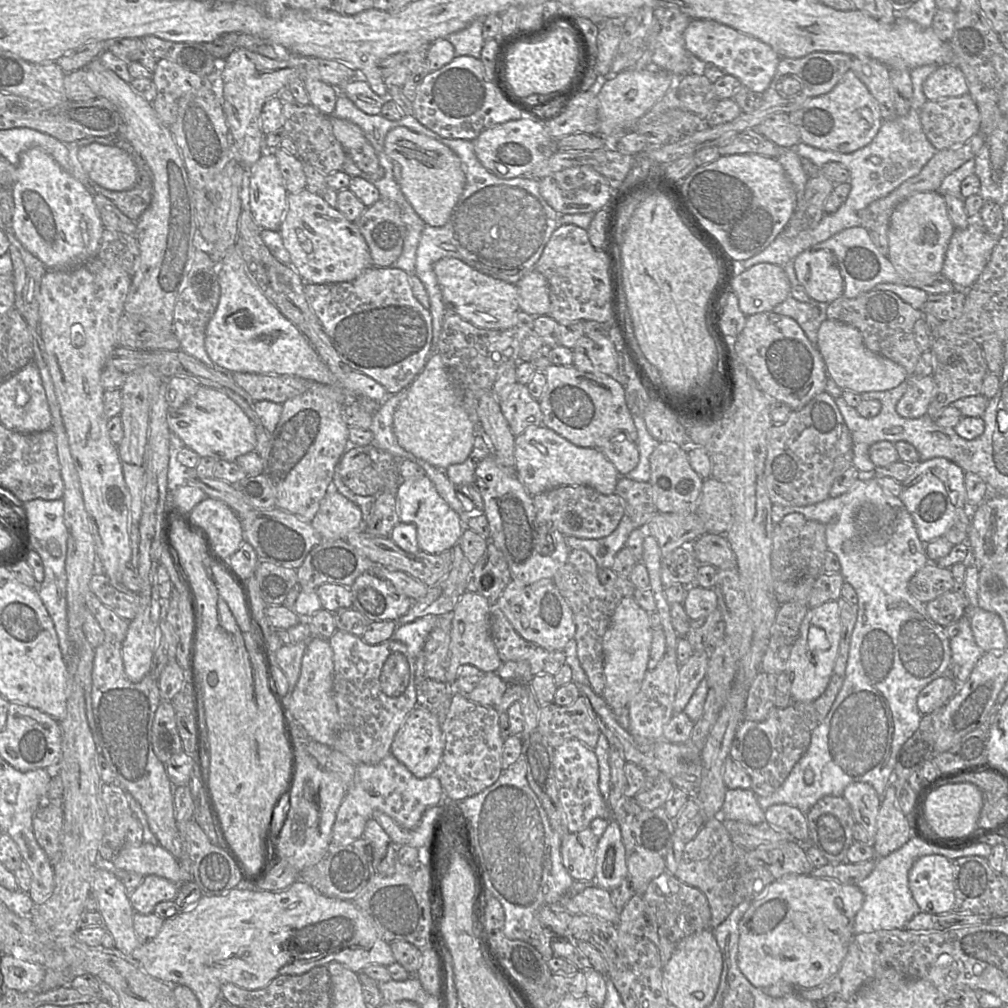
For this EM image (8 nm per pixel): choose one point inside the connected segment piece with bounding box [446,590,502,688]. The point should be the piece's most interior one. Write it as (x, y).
(471, 643)

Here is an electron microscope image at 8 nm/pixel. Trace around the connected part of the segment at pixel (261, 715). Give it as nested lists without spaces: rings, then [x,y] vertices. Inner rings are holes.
[[[174,521],[172,523],[170,538],[177,551],[180,563],[190,581],[197,603],[197,641],[194,666],[198,686],[198,754],[202,780],[211,808],[214,809],[215,814],[217,814],[219,819],[220,833],[222,833],[222,837],[224,838],[224,844],[240,858],[249,876],[253,879],[258,879],[261,877],[264,870],[271,864],[276,851],[274,842],[269,839],[270,824],[274,807],[283,795],[288,794],[288,788],[291,781],[293,756],[289,734],[289,722],[286,719],[287,711],[271,686],[267,673],[267,662],[257,646],[241,584],[208,558],[205,553],[202,539],[198,535],[189,532],[181,522]]]

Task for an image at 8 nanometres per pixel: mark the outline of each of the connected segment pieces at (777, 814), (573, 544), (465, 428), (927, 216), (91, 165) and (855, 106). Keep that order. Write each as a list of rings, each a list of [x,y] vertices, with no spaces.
[[[786,804],[771,805],[764,812],[767,823],[785,829],[798,843],[810,843],[805,812]]]
[[[624,514],[617,528],[602,539],[579,539],[565,536],[565,543],[571,550],[585,550],[596,561],[599,568],[611,568],[615,555],[625,547],[625,543],[633,530],[637,528],[631,519]]]
[[[433,353],[424,369],[407,387],[407,395],[394,413],[393,431],[403,449],[441,470],[461,464],[469,458],[476,438],[476,422],[466,411],[463,391],[450,375],[440,354]]]
[[[935,191],[914,194],[902,201],[891,215],[887,257],[904,279],[911,279],[917,273],[941,274],[955,230],[943,194]]]
[[[92,143],[79,148],[78,161],[90,181],[112,191],[131,189],[137,169],[129,152],[116,146]]]
[[[852,71],[827,94],[807,100],[798,110],[789,113],[800,134],[801,142],[838,153],[852,153],[869,145],[884,122],[878,103],[865,84]]]

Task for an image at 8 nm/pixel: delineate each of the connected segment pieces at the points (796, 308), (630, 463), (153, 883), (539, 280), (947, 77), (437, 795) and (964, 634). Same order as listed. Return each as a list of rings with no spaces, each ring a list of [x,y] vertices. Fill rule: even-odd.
[[[792,296],[777,305],[773,312],[795,320],[805,332],[809,341],[816,346],[820,325],[827,319],[826,309],[829,304],[812,300],[812,304],[803,303]]]
[[[625,434],[611,438],[599,449],[613,464],[620,477],[632,471],[639,462],[639,450],[635,442],[629,441]]]
[[[147,875],[140,885],[129,894],[129,900],[135,913],[151,914],[158,903],[174,901],[177,897],[179,886],[179,884],[166,878]]]
[[[536,270],[522,277],[516,284],[520,311],[531,316],[548,316],[550,290],[546,278]]]
[[[954,64],[938,67],[924,82],[923,92],[927,100],[959,97],[969,92],[967,80]]]
[[[388,754],[378,764],[356,765],[354,782],[342,801],[332,828],[331,845],[350,844],[361,838],[366,823],[376,811],[391,817],[397,824],[406,828],[416,828],[424,813],[435,806],[443,807],[449,801],[435,775],[426,778],[415,777],[405,765],[393,755]]]
[[[963,616],[959,625],[960,632],[950,639],[952,662],[948,674],[944,676],[953,676],[962,685],[985,652],[975,641],[969,617]]]

